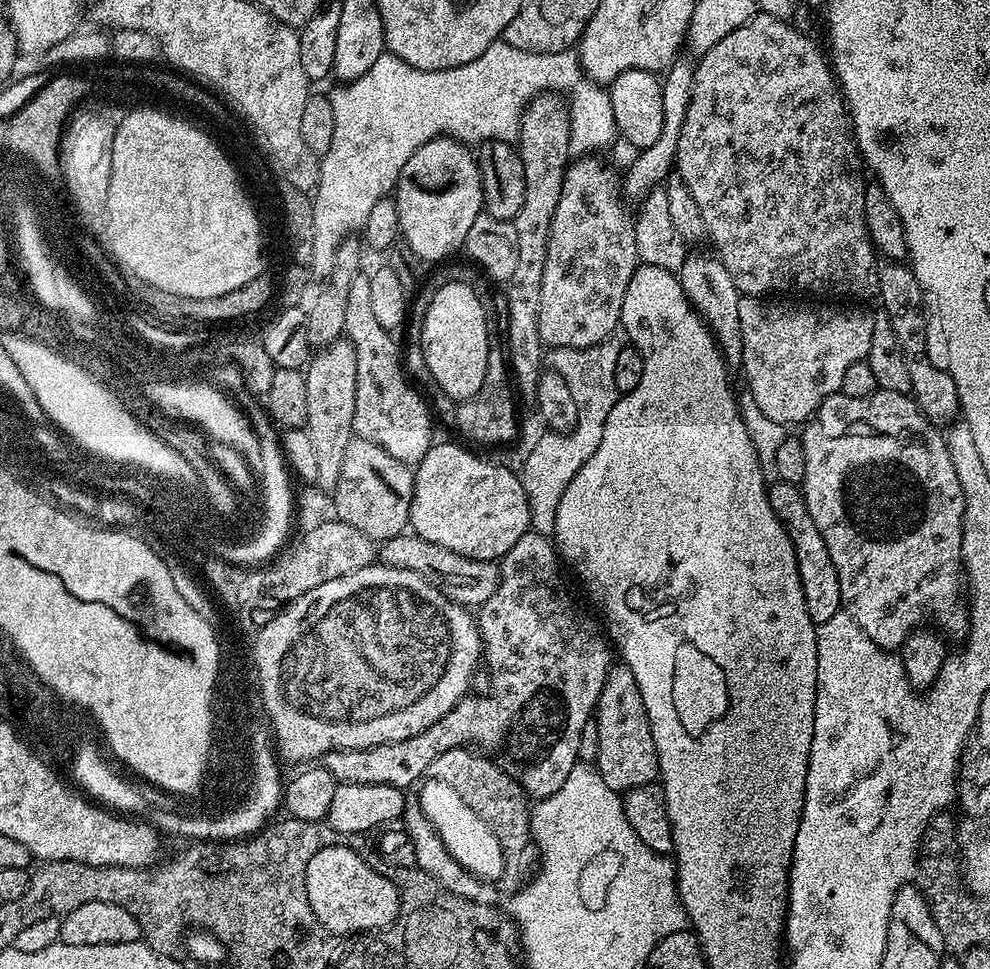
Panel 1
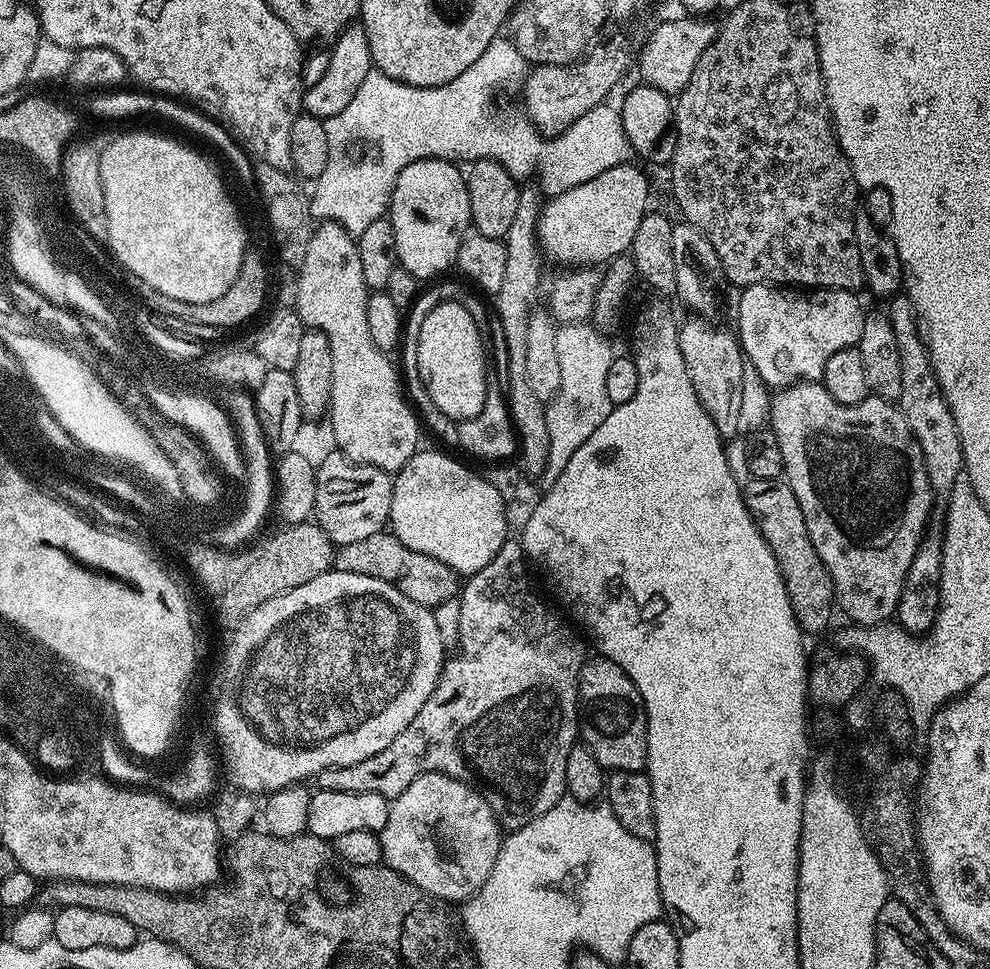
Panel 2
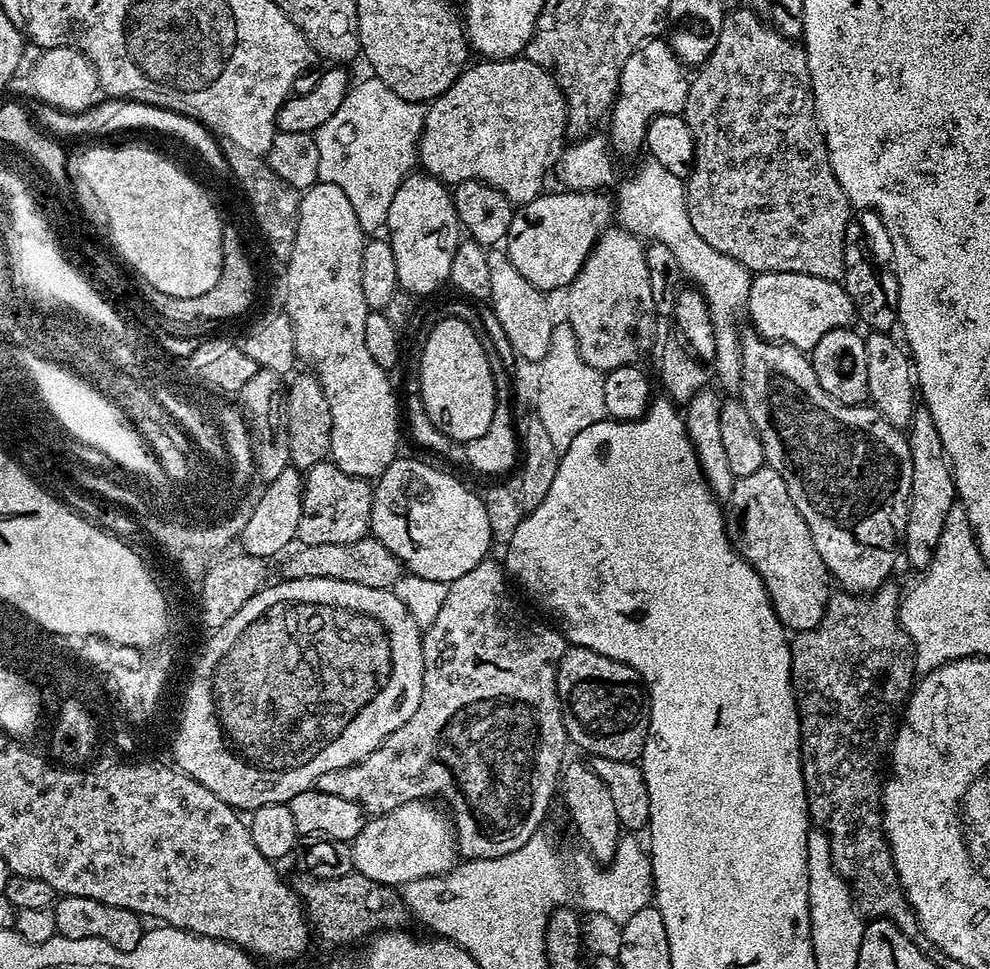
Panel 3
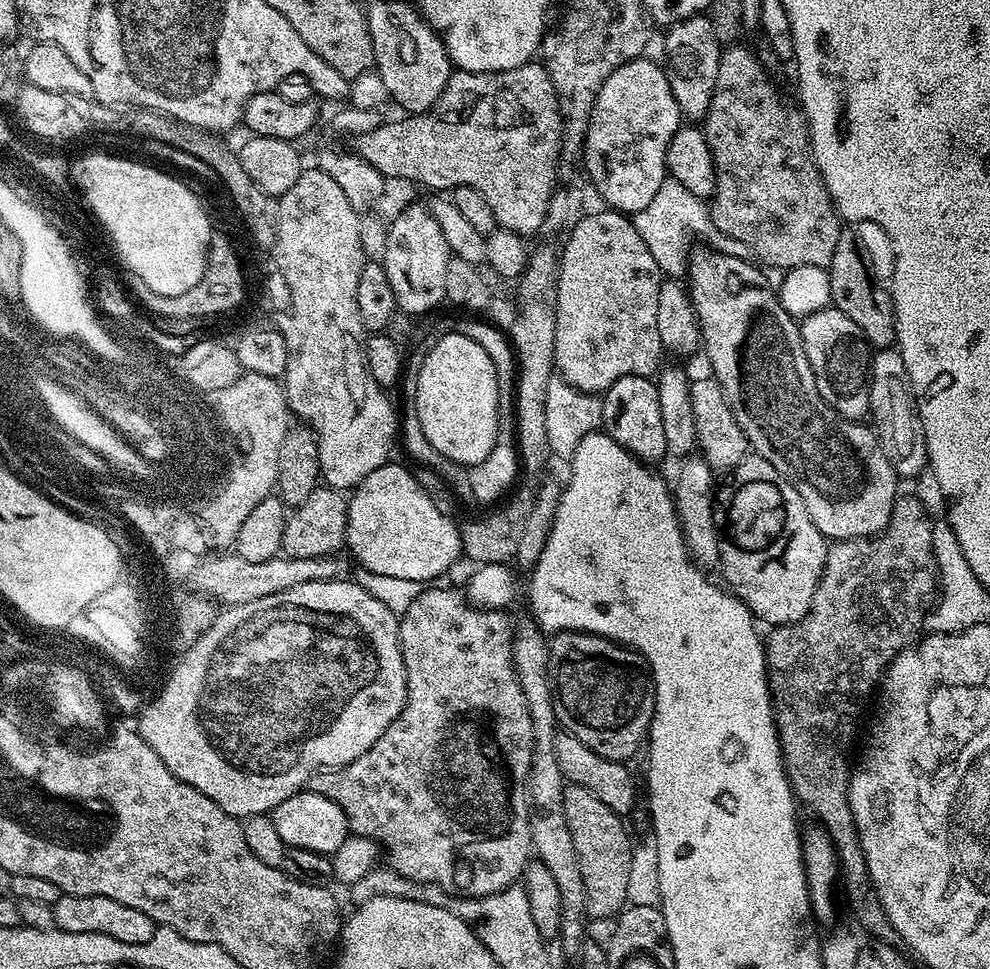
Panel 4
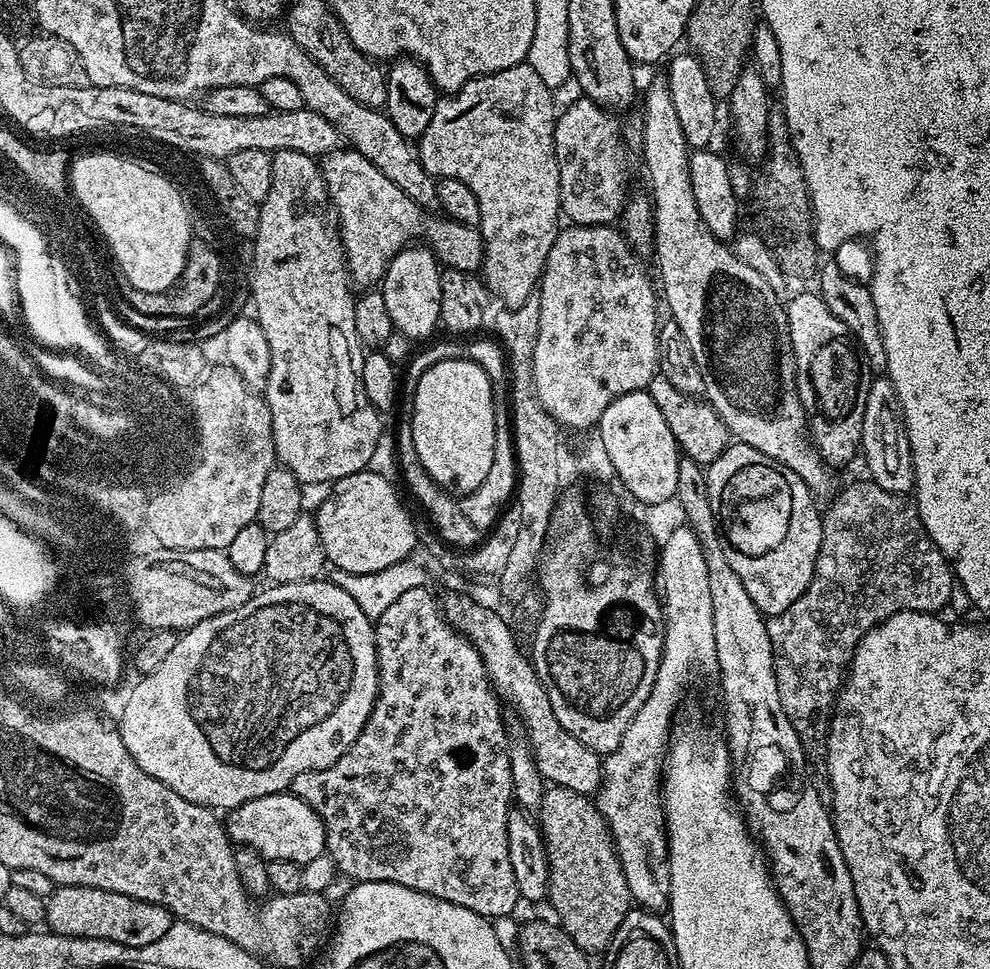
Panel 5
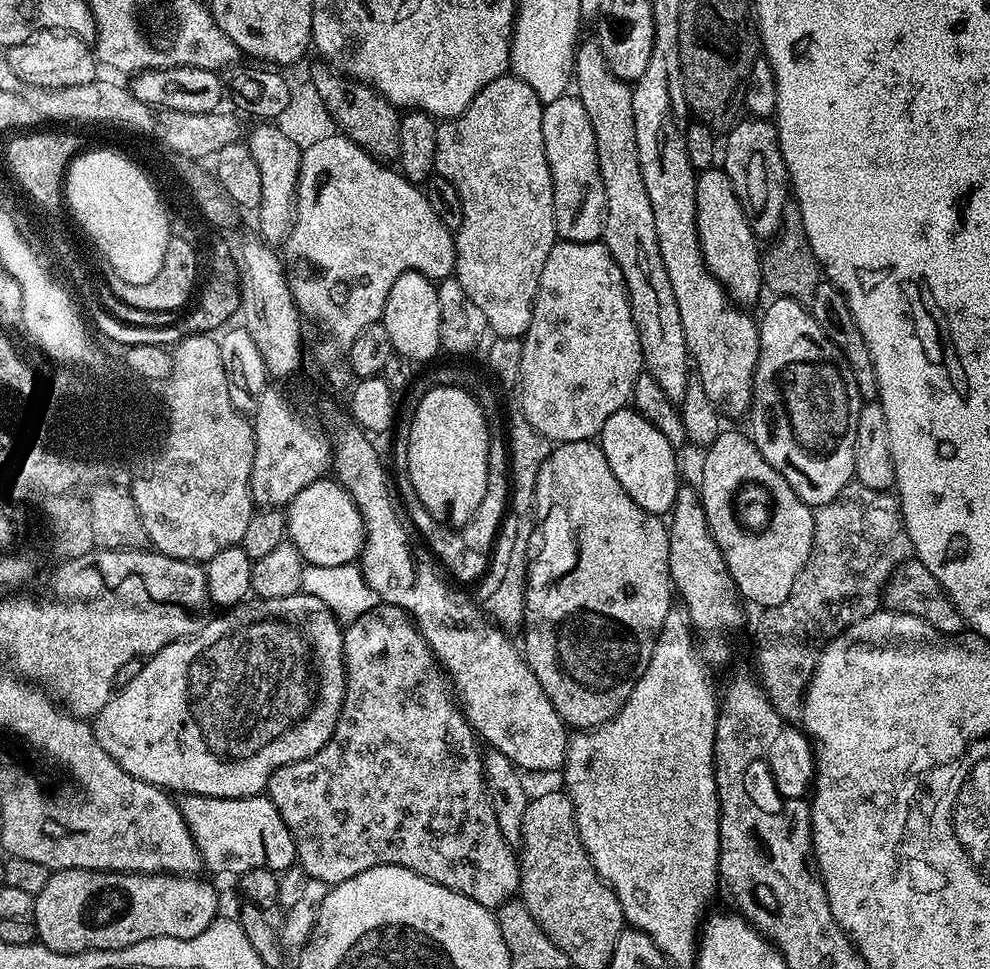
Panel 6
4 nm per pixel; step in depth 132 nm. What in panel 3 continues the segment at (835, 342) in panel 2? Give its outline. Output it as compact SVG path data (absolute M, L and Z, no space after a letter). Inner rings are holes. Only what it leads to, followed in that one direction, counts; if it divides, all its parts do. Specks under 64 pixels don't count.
M761 272L753 275L747 312L756 327L753 329L764 339L789 344L801 350L811 350L818 346L822 334L830 334L830 330L839 328L852 328L858 320L854 302L850 302L850 294L846 294L840 280L789 272Z

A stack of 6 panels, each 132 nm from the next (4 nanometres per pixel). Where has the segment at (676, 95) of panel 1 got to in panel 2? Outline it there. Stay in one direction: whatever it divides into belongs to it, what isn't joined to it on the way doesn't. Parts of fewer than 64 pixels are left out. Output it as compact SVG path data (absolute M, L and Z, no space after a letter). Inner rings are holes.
M629 162L627 164L619 164L618 166L614 166L610 170L602 170L602 174L598 174L598 178L590 178L590 182L582 182L582 186L574 186L574 190L566 190L562 194L558 194L557 196L551 197L551 199L549 199L547 201L547 203L545 203L543 205L543 207L541 207L540 221L538 222L538 230L536 231L536 237L538 237L540 240L541 253L543 253L543 255L545 257L547 257L547 259L549 256L549 258L552 259L554 263L564 264L564 265L560 265L560 266L598 266L596 264L598 264L600 262L602 262L602 264L604 264L604 263L607 263L608 261L611 261L613 258L623 257L625 255L625 253L627 253L629 251L629 249L631 249L632 243L634 242L634 233L638 231L638 225L642 223L642 218L650 210L650 204L648 204L648 176L646 173L643 172L642 169L635 168L634 164L635 163Z

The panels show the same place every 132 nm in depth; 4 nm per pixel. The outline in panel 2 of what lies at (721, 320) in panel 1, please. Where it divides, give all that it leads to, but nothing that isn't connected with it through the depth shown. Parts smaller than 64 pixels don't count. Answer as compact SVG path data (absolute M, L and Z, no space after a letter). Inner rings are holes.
M692 316L678 328L678 346L684 355L690 382L698 394L698 402L710 414L718 434L731 438L740 432L738 414L742 407L742 386L744 385L744 366L746 357L740 346L737 333L715 328L708 320Z

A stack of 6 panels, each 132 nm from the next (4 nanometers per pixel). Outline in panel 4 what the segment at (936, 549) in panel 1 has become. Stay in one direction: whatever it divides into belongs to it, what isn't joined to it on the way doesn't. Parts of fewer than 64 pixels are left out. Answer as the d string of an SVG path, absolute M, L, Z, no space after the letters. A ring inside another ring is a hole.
M708 248L698 249L686 260L686 287L700 324L702 352L708 355L712 367L711 379L722 386L722 394L726 394L726 402L734 418L738 418L751 451L770 462L802 494L806 514L810 514L810 522L818 526L822 535L832 542L876 536L890 522L892 506L898 499L896 471L882 454L876 433L867 423L845 420L818 394L797 321L781 306L773 289L771 292L760 285L764 280L761 269L748 262L745 257L727 256Z

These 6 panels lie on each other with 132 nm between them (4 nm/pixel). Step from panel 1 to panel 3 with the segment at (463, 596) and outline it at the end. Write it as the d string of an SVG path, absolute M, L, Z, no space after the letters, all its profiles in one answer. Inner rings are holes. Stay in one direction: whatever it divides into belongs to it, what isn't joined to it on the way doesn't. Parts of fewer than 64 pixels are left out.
M371 534L364 536L358 542L322 542L306 544L297 549L297 552L289 551L279 561L281 562L280 574L278 574L280 580L334 578L342 582L358 582L358 586L390 590L400 581L402 575L400 560L394 558Z

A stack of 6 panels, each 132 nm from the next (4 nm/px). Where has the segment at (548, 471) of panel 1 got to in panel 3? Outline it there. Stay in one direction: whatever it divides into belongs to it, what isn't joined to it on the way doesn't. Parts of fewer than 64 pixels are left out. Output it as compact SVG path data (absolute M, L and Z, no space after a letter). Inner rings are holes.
M567 322L553 323L550 334L550 350L546 350L546 358L539 361L540 373L536 376L536 408L534 415L542 422L549 437L558 449L565 449L586 430L586 426L594 426L594 422L608 416L606 398L602 391L605 373L599 372L580 353L578 342L574 338L574 330Z

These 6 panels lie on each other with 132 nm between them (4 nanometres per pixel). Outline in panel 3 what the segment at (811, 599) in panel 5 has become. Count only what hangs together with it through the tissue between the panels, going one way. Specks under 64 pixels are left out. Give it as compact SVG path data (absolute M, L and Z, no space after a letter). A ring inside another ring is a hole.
M892 586L877 588L871 594L853 594L843 590L829 595L828 605L822 614L822 622L805 632L797 632L791 637L792 645L792 690L796 693L796 709L800 715L800 761L802 762L802 774L806 786L806 798L808 799L808 819L819 831L828 836L830 842L830 858L834 870L848 884L852 895L852 905L856 907L861 917L868 920L889 920L906 938L919 941L922 933L916 922L916 915L908 905L904 893L900 891L900 880L896 876L896 867L892 862L892 852L888 849L888 840L884 836L882 827L882 813L880 810L879 795L882 791L882 772L880 776L880 763L885 763L886 753L889 751L893 735L901 715L902 706L908 702L908 693L914 687L914 681L918 676L916 666L916 653L912 647L912 640L904 633L900 625L901 593L895 592Z

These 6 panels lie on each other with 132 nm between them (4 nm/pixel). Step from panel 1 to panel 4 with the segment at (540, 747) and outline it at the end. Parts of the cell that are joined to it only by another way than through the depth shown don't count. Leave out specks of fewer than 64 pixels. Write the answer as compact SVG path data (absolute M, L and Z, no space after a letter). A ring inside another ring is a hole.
M425 587L410 608L399 617L400 621L400 649L402 662L406 666L406 690L408 697L404 708L394 718L394 722L354 762L344 764L340 768L331 770L317 770L308 779L306 788L309 792L317 792L334 802L346 814L348 831L354 836L370 838L382 849L382 856L386 859L387 867L392 868L402 878L413 880L425 886L433 884L444 892L449 892L452 898L471 898L474 896L489 896L498 894L502 890L513 887L523 877L524 867L528 865L532 852L530 838L530 822L528 821L528 801L526 789L528 787L528 771L532 761L532 723L530 714L526 710L526 698L522 694L522 686L516 677L512 665L512 638L514 635L513 621L504 617L505 613L490 608L476 608L469 604L468 597L463 591L455 592L452 588Z

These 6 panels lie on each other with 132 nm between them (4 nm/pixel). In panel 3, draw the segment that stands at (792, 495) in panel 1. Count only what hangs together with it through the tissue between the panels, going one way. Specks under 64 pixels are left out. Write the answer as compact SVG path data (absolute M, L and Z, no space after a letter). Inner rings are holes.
M765 466L754 474L746 474L737 479L732 487L731 501L726 508L726 527L729 541L736 542L740 536L739 551L760 576L764 589L768 591L772 609L776 611L776 616L785 629L795 634L818 626L818 622L822 622L822 614L830 595L828 567L824 565L822 558L818 558L818 550L814 550L814 538L810 538L806 522L794 506L786 482L782 482L782 478L773 468Z

